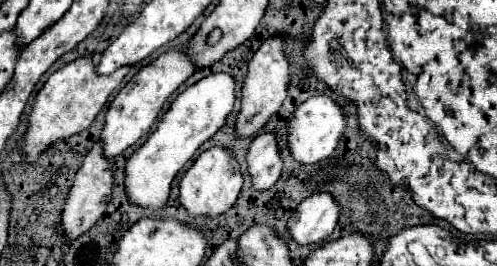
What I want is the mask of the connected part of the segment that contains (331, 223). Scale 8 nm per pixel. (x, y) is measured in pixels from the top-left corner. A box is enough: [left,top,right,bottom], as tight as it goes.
[289,192,341,244]

